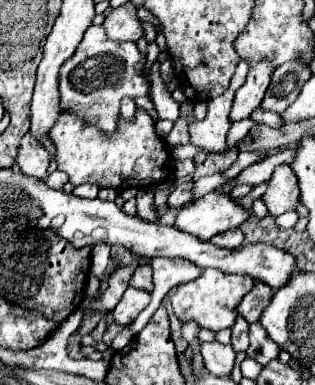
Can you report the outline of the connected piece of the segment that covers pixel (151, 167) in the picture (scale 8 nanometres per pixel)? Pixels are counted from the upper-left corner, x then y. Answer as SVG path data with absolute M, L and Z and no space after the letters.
M136 109L132 119L120 117L112 135L106 135L98 125L88 123L84 117L72 111L62 111L50 129L50 137L58 149L58 169L68 173L72 185L96 183L100 187L114 189L150 189L168 177L170 153L166 151L164 141L154 133L154 121L144 109Z

